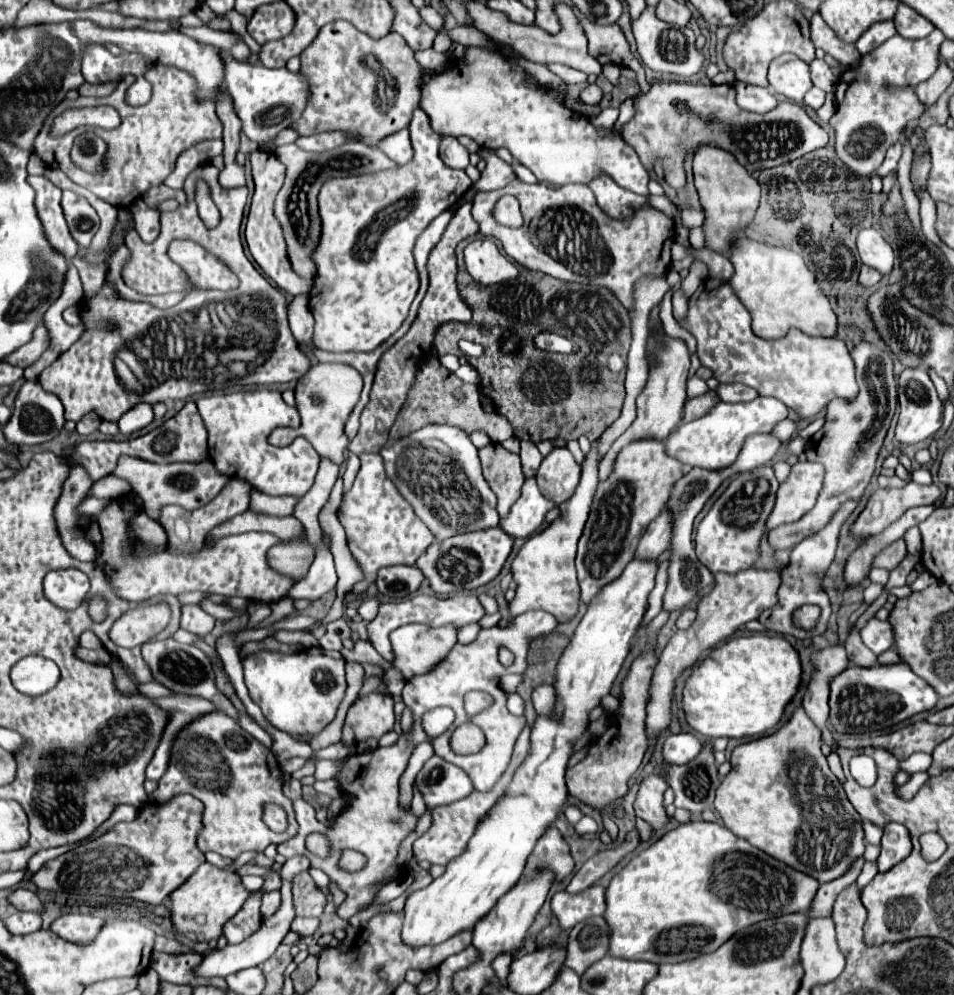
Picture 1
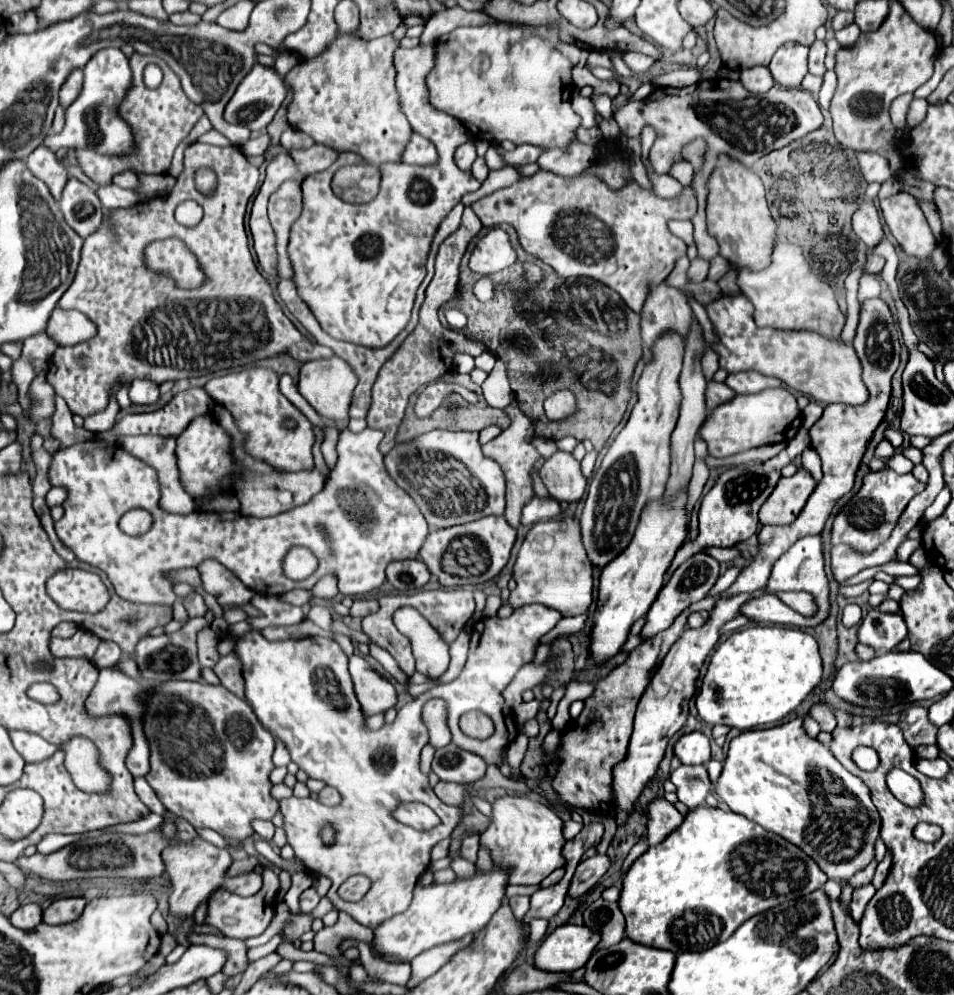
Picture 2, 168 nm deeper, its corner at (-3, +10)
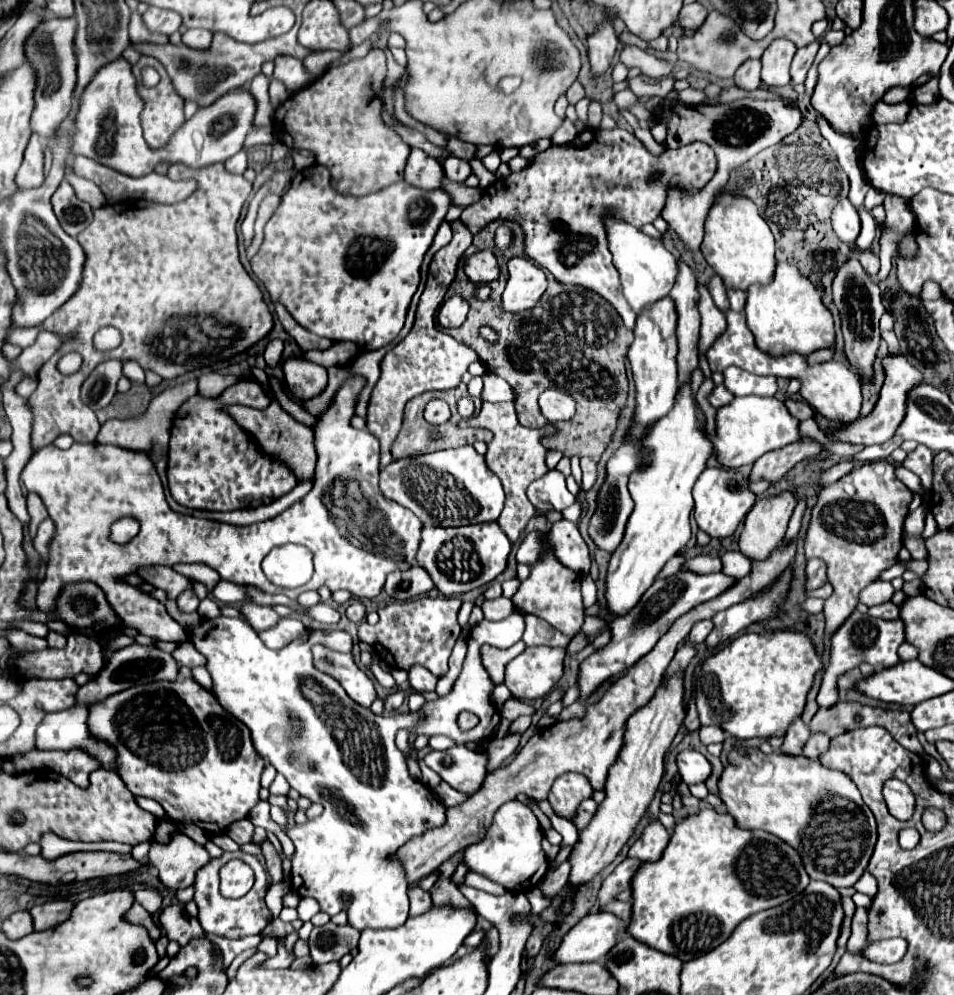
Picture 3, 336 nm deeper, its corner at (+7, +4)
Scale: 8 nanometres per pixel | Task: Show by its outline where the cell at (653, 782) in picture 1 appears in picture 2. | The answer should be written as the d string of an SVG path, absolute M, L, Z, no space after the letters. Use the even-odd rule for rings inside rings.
M664 797L654 799L648 805L648 843L662 843L682 823L682 819L684 817L678 813L678 809Z

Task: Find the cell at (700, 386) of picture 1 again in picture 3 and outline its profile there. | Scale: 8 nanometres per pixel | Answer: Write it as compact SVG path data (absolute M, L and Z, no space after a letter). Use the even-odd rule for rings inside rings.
M680 261L678 263L678 275L674 281L674 287L670 291L670 297L676 303L678 311L678 375L680 385L690 379L690 373L698 367L698 353L696 343L700 337L700 313L698 313L698 281L694 271Z

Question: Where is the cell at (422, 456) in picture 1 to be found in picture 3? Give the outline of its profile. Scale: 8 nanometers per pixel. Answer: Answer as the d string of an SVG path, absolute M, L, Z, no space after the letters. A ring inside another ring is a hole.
M470 445L390 463L390 467L380 473L380 491L384 497L410 509L424 525L436 527L496 521L504 507L500 479L488 469L486 459Z

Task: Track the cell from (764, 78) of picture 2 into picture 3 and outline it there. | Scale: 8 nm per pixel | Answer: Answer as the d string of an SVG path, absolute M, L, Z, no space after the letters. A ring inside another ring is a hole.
M750 59L746 63L742 63L734 75L736 87L746 89L746 91L756 91L762 85L760 79L760 61L758 59Z

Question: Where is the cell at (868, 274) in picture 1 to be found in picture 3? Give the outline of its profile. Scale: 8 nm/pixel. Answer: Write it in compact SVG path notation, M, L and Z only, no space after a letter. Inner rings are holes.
M862 251L862 253L858 255L858 259L860 259L862 267L866 267L866 271L868 271L872 277L876 277L876 273L880 271L880 259L878 259L878 255L872 253L872 251Z

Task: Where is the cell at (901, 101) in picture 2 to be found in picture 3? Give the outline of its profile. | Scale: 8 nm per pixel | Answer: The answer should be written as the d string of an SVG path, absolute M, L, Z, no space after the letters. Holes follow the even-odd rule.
M896 85L896 87L890 87L886 93L884 93L884 101L886 103L900 103L900 101L906 101L910 97L910 87L900 87L900 85Z

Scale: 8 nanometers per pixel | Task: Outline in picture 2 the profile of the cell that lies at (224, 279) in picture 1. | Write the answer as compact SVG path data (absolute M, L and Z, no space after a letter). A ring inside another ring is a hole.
M178 237L148 243L144 265L158 275L172 277L180 289L196 289L208 281L198 257Z

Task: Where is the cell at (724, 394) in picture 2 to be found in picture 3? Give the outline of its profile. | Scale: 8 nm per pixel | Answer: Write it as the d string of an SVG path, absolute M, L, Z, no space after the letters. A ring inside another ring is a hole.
M724 385L714 387L714 391L712 391L712 393L710 393L710 397L708 397L708 401L710 401L716 409L720 409L720 407L728 405L732 399L734 399L734 395L732 395Z

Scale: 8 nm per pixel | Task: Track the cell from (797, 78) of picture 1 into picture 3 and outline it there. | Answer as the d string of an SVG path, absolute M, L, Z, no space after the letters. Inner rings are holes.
M786 39L772 41L762 55L762 81L768 87L782 87L790 83L790 63L796 45Z

